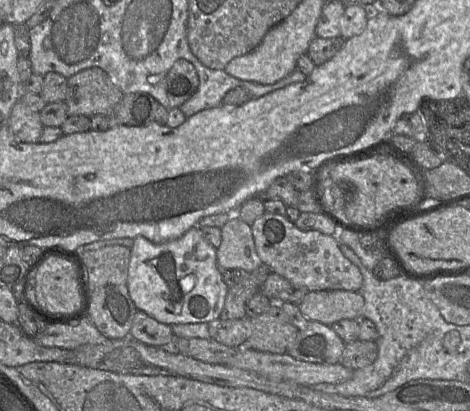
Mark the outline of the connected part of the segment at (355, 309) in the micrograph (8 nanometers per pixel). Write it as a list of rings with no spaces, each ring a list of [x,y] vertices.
[[[310,291],[298,306],[309,321],[331,326],[342,319],[360,320],[363,317],[364,298],[358,291]]]

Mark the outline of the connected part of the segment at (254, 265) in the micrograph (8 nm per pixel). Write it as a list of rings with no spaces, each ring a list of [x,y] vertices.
[[[234,216],[221,227],[221,237],[221,244],[217,248],[220,269],[243,269],[252,273],[263,266],[249,224]]]

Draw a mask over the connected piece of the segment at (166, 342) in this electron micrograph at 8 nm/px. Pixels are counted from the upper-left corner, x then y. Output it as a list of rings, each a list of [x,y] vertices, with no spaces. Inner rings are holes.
[[[140,310],[134,317],[130,337],[154,347],[170,346],[175,339],[170,325],[158,322]]]

